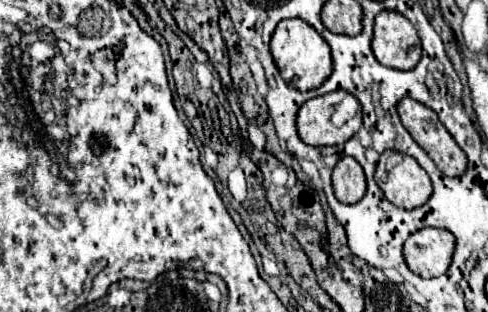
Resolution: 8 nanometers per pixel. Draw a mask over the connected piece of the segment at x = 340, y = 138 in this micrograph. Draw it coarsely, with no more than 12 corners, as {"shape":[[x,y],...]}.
{"shape":[[347,92],[307,100],[297,134],[309,146],[345,144],[361,128],[361,112],[341,128],[333,106]]}

